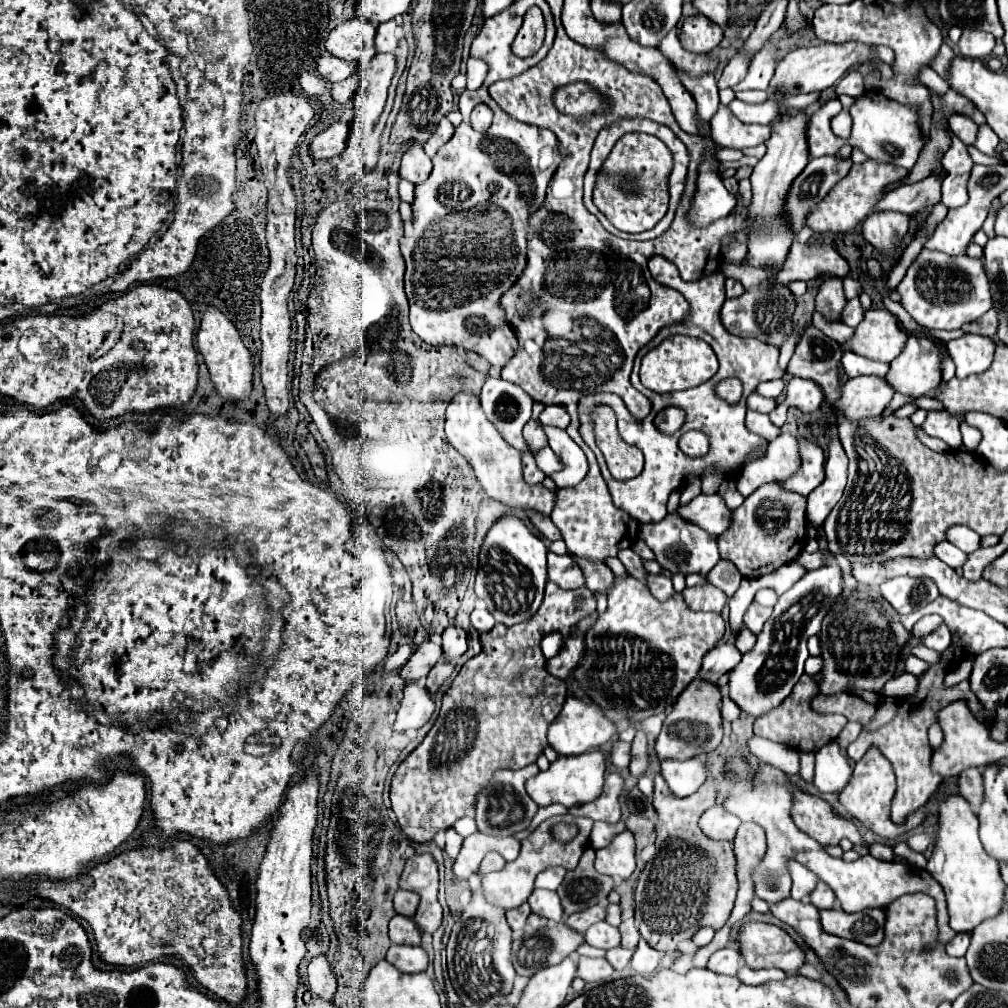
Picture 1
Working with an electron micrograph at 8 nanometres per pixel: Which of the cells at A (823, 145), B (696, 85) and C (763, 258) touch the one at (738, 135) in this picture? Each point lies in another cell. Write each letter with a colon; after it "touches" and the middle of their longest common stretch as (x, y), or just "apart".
A: apart
B: touches (714, 115)
C: touches (771, 133)

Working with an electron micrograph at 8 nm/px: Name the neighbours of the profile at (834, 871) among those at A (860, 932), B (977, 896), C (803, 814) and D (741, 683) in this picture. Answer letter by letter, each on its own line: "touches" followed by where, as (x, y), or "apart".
A: touches (859, 911)
B: touches (944, 898)
C: touches (805, 832)
D: apart

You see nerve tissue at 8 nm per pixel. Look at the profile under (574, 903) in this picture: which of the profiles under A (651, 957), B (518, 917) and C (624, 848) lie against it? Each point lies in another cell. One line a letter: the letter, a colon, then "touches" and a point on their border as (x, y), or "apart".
A: apart
B: apart
C: touches (601, 873)

